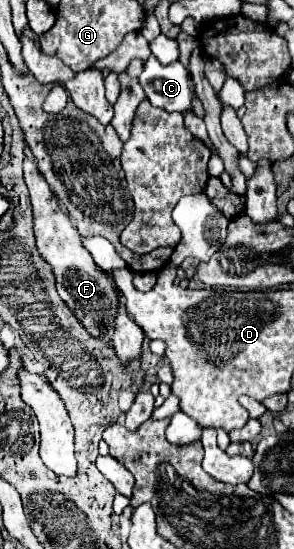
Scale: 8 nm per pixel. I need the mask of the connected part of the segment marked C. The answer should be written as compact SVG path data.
M154 55L146 61L140 75L140 83L148 101L168 113L192 111L192 99L196 97L190 71L180 63L162 65Z

